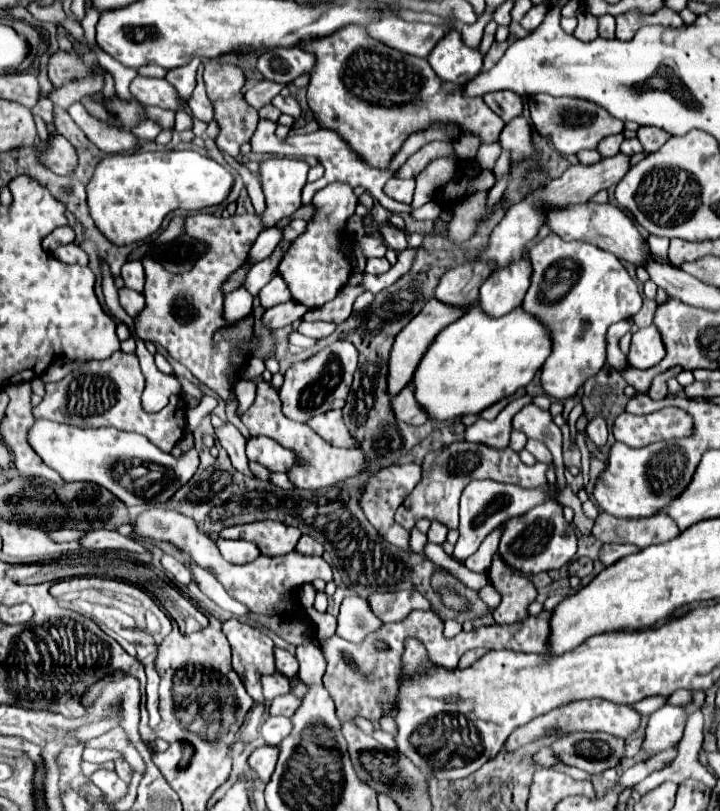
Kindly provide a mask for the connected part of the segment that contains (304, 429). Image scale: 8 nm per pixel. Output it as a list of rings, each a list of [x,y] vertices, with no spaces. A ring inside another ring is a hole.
[[[258,381],[256,385],[258,385],[256,399],[250,405],[250,409],[242,415],[242,423],[248,427],[252,437],[266,435],[266,437],[274,439],[276,443],[280,443],[282,447],[290,447],[292,451],[298,451],[298,455],[302,455],[302,459],[306,459],[306,463],[302,467],[294,467],[294,471],[288,473],[288,477],[292,479],[292,483],[298,489],[314,489],[316,491],[322,487],[332,487],[332,485],[338,485],[338,483],[342,483],[350,477],[356,477],[368,469],[366,453],[362,449],[334,447],[334,445],[326,443],[318,433],[314,433],[308,425],[294,423],[292,419],[286,419],[282,413],[278,391],[272,389],[272,385],[268,381]]]

